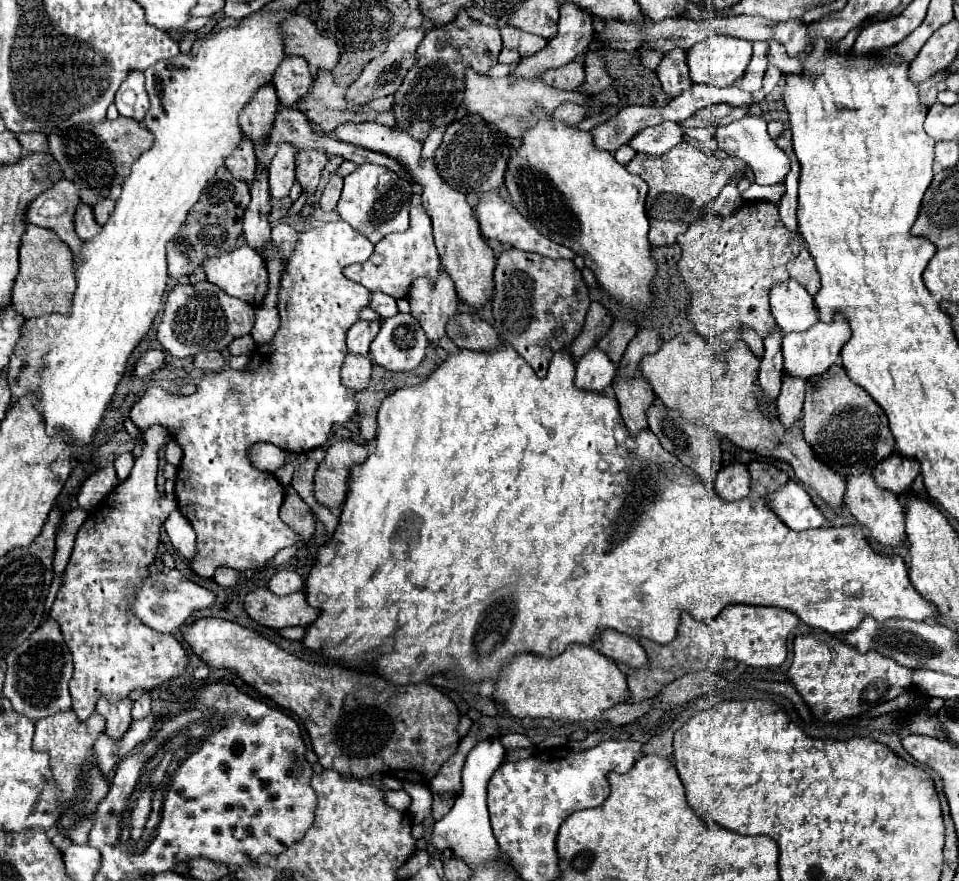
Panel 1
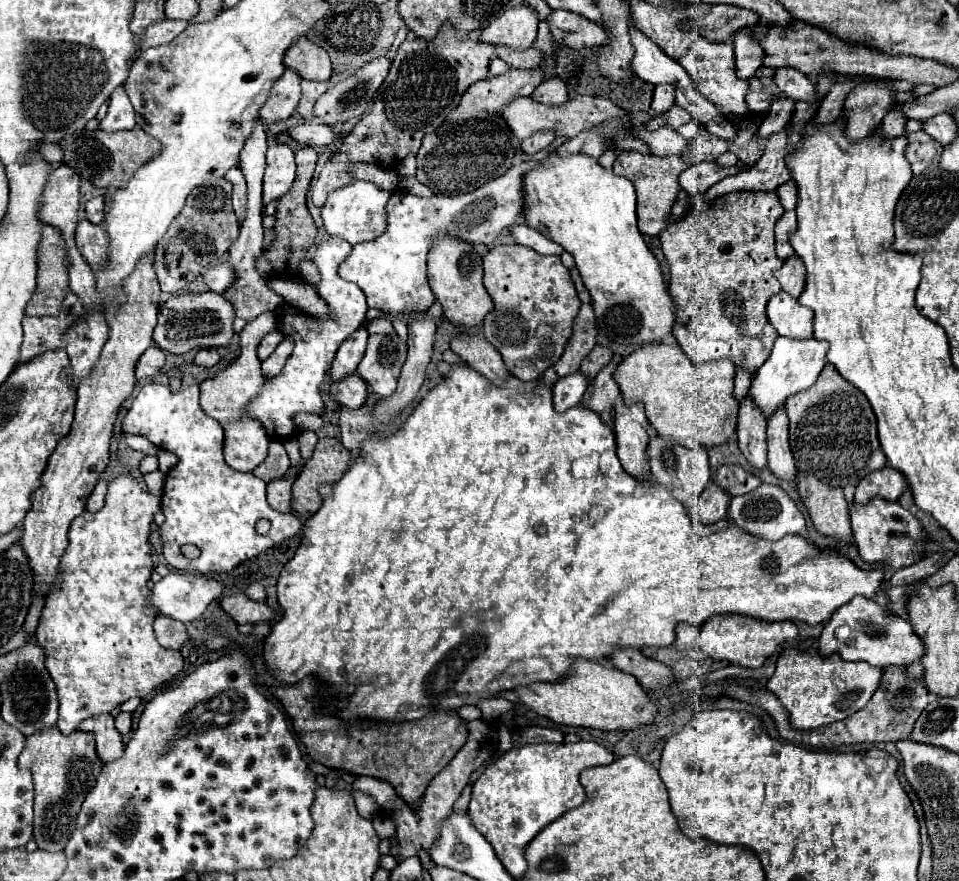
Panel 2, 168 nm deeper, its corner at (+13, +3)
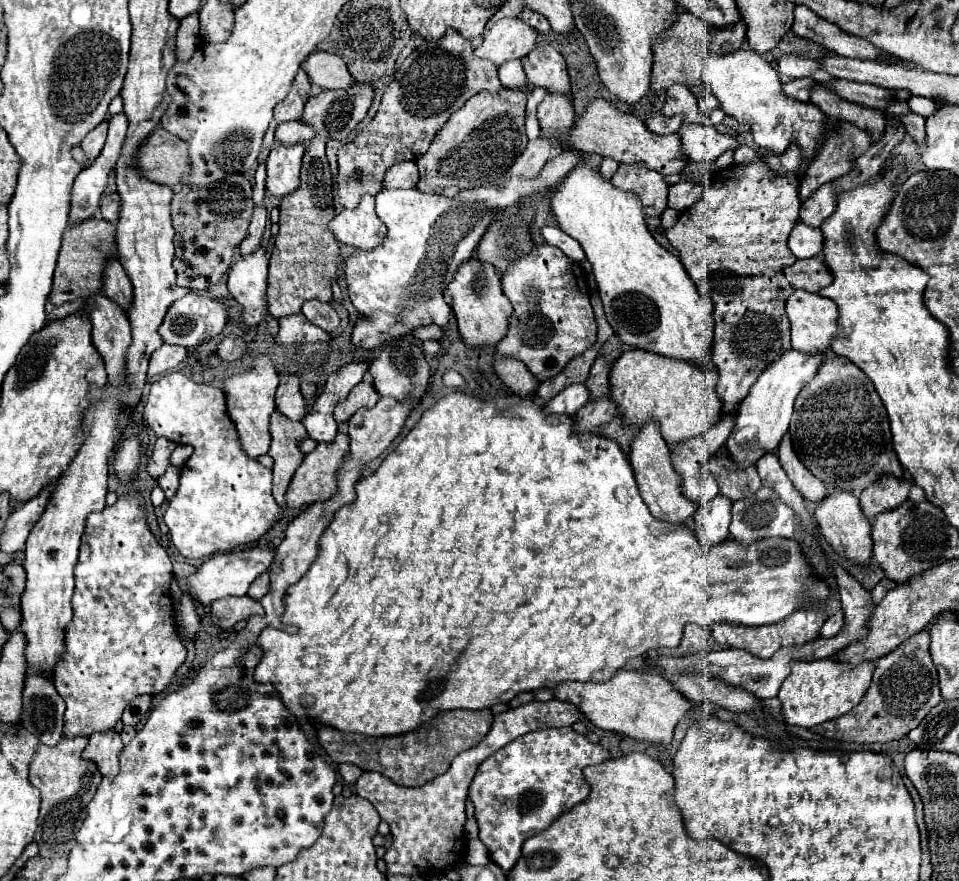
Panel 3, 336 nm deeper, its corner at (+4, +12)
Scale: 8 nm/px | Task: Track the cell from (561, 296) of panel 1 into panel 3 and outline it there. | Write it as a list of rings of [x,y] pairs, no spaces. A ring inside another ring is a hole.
[[[539,245],[527,257],[521,257],[501,275],[503,293],[513,303],[509,333],[497,345],[495,355],[521,361],[539,381],[553,379],[565,365],[591,349],[597,341],[597,323],[589,303],[585,273],[577,261],[571,261],[561,249]]]

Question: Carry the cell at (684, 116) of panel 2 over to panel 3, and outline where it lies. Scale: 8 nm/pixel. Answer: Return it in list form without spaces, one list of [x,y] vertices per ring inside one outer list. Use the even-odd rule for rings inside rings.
[[[655,115],[651,119],[647,119],[647,129],[655,135],[671,135],[671,133],[677,133],[679,127],[681,127],[681,121],[679,117],[665,117],[665,115]]]

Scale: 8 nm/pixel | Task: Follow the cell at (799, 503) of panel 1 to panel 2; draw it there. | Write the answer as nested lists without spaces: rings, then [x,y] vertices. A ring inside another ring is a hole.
[[[760,484],[750,494],[742,494],[742,496],[732,498],[730,508],[728,508],[728,516],[742,530],[754,532],[756,536],[766,538],[766,540],[778,540],[786,534],[802,534],[806,528],[806,520],[804,520],[802,512],[798,510],[796,502],[780,486],[774,486],[774,484]]]

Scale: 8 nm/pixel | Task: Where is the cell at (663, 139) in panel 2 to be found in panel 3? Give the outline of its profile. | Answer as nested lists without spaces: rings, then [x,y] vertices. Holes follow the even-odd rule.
[[[681,125],[679,135],[683,139],[683,151],[689,161],[703,163],[715,161],[725,151],[735,151],[739,141],[719,133],[713,125]]]

